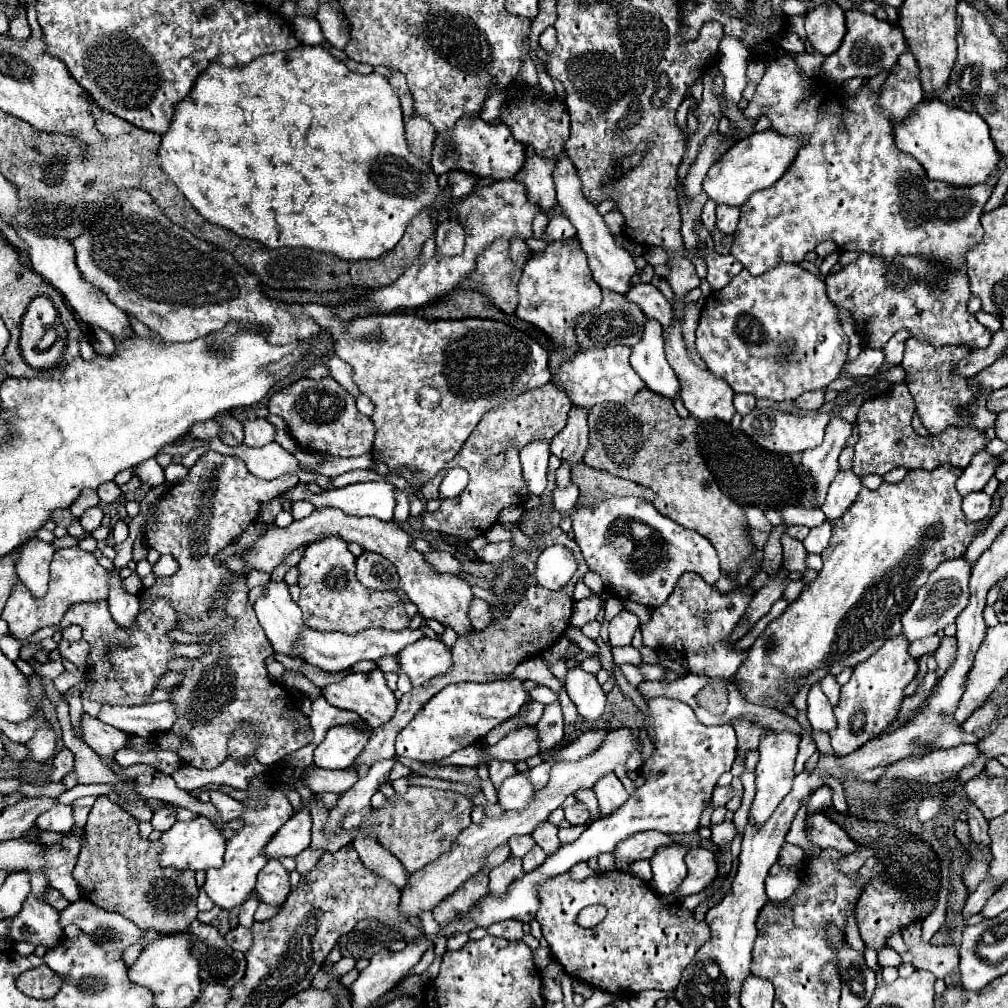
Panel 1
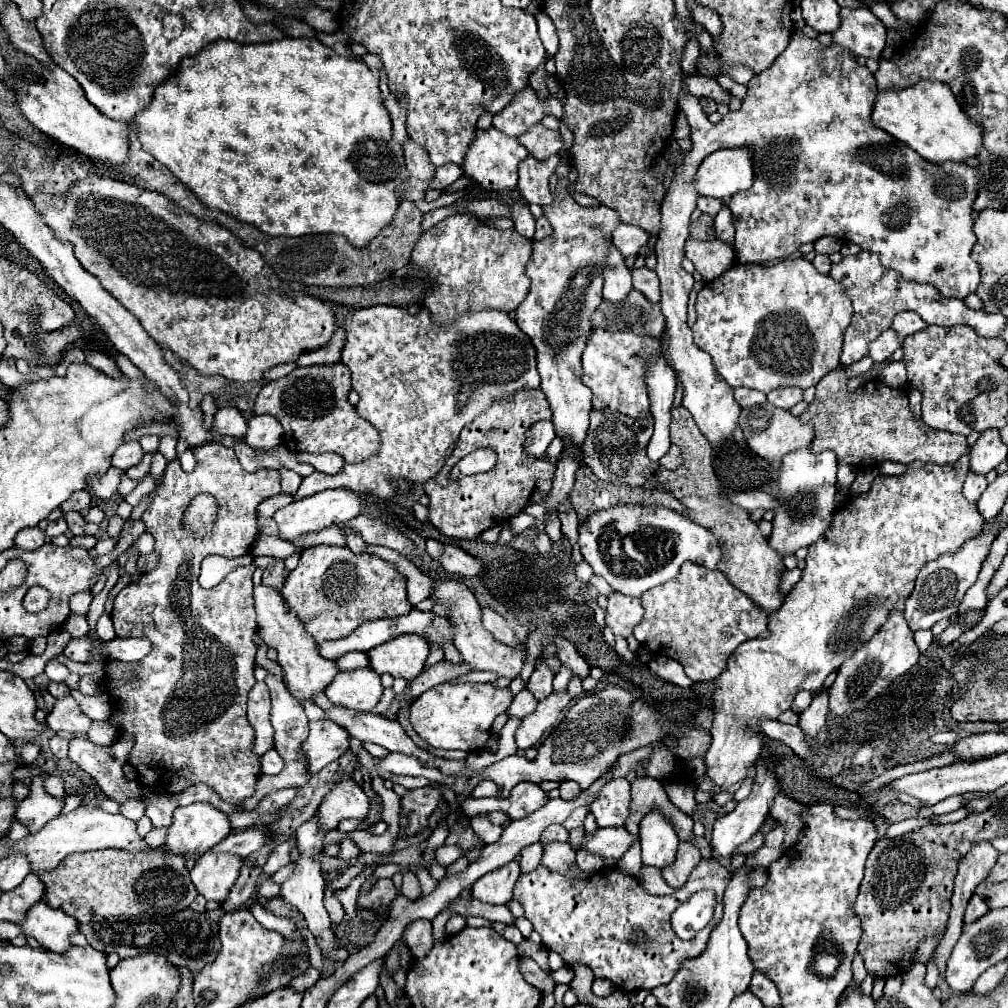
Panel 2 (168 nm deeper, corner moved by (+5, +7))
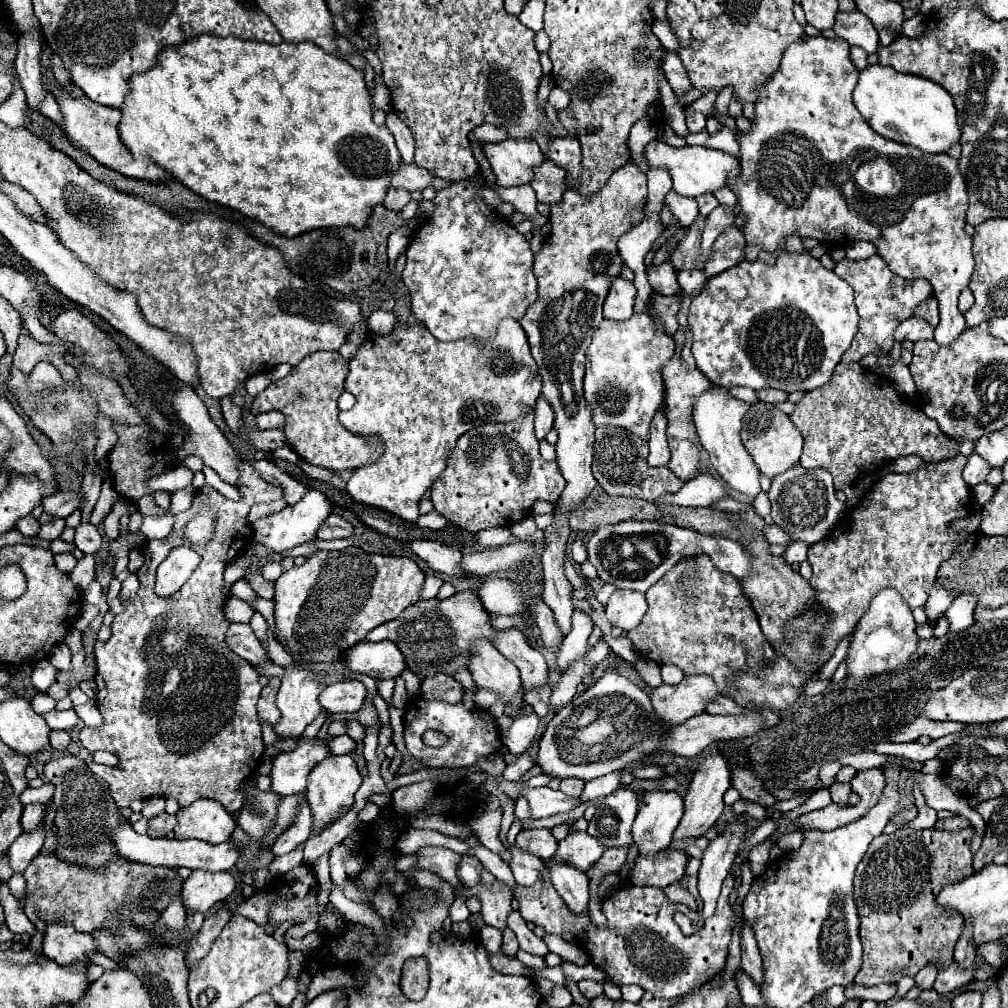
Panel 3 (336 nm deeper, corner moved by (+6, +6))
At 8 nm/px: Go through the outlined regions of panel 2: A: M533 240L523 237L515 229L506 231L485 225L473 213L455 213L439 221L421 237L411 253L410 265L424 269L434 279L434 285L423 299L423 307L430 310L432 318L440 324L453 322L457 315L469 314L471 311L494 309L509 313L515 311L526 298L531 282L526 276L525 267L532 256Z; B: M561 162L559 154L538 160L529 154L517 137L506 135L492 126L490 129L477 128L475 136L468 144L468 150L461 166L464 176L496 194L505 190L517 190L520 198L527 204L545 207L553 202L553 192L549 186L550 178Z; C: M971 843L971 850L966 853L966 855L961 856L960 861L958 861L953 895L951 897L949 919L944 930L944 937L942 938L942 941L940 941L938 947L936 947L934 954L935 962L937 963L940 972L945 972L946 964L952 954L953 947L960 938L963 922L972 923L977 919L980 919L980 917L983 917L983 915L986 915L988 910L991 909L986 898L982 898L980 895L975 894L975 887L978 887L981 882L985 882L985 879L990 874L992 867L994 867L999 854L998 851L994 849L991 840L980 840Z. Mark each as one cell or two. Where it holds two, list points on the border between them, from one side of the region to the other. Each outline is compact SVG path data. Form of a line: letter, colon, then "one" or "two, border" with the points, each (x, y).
A: one
B: two, border (528, 153), (518, 164), (516, 188)
C: two, border (975, 894), (967, 902), (963, 915), (964, 921)

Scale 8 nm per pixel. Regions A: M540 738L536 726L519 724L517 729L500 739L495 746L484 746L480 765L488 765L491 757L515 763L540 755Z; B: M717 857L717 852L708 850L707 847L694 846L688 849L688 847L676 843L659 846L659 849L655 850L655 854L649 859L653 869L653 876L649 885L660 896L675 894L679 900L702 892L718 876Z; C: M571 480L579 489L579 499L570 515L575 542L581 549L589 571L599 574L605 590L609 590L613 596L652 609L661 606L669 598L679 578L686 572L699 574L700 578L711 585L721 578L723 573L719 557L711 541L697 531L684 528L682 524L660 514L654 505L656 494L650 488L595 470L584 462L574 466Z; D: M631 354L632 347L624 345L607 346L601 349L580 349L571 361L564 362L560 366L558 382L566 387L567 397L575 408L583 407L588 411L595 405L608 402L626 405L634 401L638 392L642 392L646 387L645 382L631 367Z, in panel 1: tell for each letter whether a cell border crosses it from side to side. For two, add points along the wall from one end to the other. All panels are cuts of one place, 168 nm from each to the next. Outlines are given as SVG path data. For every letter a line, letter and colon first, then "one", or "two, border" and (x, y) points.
A: one
B: two, border (688, 849), (684, 859), (687, 868), (686, 876), (676, 887), (674, 893)
C: two, border (653, 503), (636, 496), (612, 496), (607, 499), (598, 500), (591, 506), (576, 507)
D: one

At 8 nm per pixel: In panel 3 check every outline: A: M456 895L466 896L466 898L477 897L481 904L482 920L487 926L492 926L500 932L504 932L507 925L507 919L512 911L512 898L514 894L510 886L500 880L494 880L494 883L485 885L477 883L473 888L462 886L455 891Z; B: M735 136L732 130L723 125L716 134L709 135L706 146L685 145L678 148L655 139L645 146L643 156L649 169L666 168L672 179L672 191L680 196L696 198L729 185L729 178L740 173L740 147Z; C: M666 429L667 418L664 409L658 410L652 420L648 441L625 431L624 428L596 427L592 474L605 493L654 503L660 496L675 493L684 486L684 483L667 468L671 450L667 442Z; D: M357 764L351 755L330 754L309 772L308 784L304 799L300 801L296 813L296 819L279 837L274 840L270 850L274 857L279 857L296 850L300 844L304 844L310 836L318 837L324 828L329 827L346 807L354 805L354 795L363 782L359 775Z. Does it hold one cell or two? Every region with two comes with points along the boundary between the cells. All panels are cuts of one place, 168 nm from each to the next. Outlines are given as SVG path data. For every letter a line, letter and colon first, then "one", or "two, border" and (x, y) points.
A: one
B: two, border (705, 146), (722, 149), (738, 160)
C: two, border (648, 441), (647, 461), (652, 466), (666, 467)
D: two, border (305, 798), (313, 818), (310, 835)

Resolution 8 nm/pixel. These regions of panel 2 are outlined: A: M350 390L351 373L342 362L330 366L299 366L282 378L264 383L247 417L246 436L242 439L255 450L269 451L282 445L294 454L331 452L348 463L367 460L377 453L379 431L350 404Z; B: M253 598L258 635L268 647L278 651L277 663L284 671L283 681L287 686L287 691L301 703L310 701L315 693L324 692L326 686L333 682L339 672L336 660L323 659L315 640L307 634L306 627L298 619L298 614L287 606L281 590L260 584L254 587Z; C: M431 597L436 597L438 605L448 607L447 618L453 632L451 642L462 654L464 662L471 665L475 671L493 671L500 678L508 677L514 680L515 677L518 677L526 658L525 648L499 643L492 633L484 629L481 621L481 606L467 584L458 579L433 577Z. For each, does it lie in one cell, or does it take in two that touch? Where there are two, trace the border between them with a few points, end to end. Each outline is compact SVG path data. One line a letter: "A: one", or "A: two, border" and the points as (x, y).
A: two, border (251, 413), (270, 414), (280, 423), (282, 428), (281, 444)
B: one
C: one

